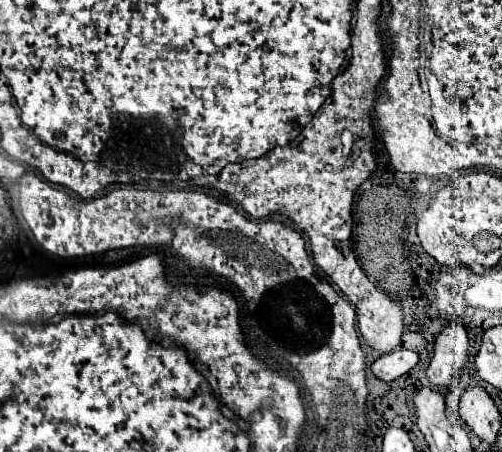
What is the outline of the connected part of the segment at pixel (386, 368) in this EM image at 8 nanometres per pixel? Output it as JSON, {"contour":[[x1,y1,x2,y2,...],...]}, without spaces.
{"contour":[[398,349,392,353,386,353,378,357,372,363,372,373,382,379,382,381,394,381,400,375,406,375,416,363,418,363,418,353,410,349]]}

